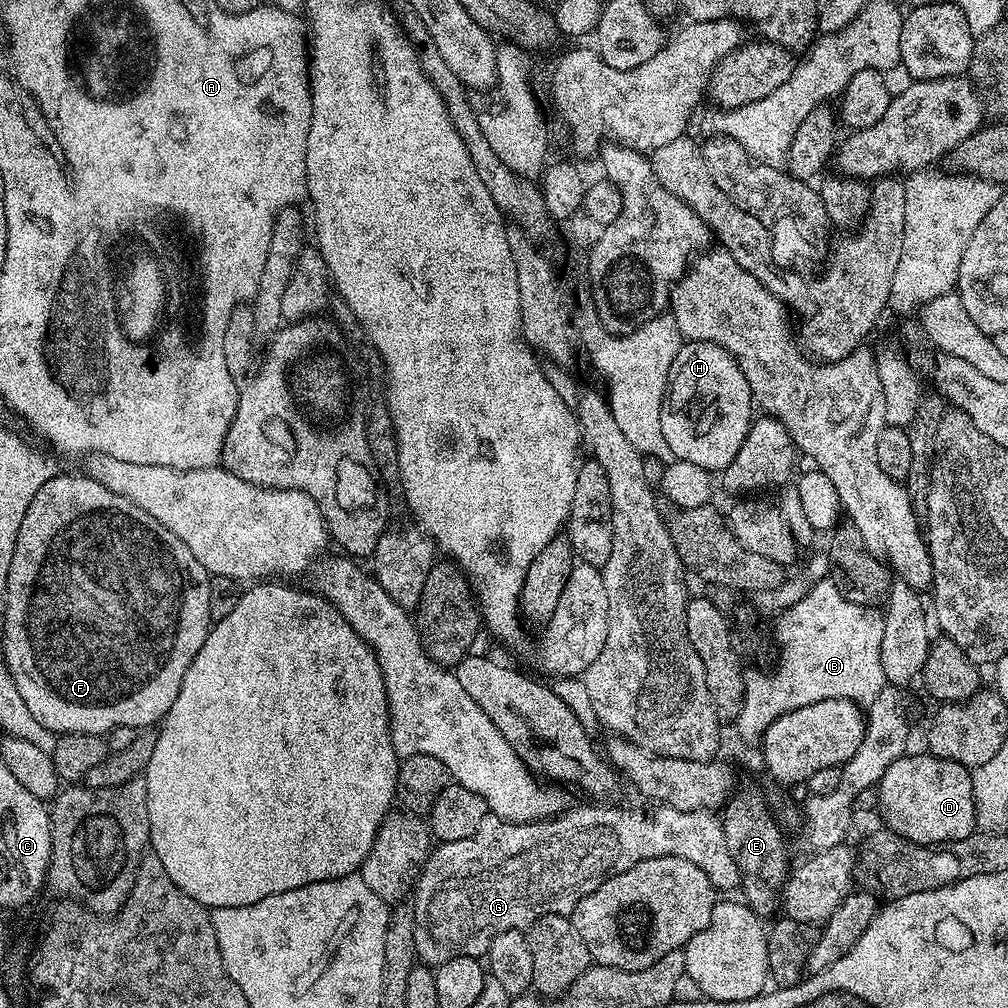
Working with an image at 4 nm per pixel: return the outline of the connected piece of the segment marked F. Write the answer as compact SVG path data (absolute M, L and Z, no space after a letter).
M57 474L45 482L42 490L34 494L34 502L26 510L26 518L22 518L22 526L18 530L18 542L14 546L14 558L10 558L10 574L6 582L6 594L2 598L4 604L4 652L2 658L14 678L14 686L18 686L20 700L26 702L26 710L46 726L46 730L63 734L66 732L85 732L95 736L104 736L118 726L130 726L137 730L148 730L159 725L160 721L174 706L174 698L178 698L178 690L182 690L182 678L186 678L186 670L190 670L190 662L194 662L194 654L202 650L202 642L206 642L208 629L214 621L210 614L210 574L186 550L186 546L162 522L157 522L146 510L138 510L134 502L106 490L91 476L63 476Z

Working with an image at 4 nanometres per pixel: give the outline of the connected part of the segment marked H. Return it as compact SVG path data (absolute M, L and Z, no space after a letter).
M687 341L668 371L668 389L659 417L673 459L721 472L734 460L747 436L754 401L741 368L726 349L714 343Z

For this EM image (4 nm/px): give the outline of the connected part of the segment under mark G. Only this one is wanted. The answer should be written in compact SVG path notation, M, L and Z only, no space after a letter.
M572 806L561 812L559 816L546 820L532 820L529 824L515 824L509 820L500 820L497 816L490 814L470 838L462 838L458 842L450 842L449 844L441 843L439 845L440 849L437 852L435 849L429 855L424 862L424 867L418 873L419 879L421 881L424 879L428 884L432 884L437 880L437 884L432 884L428 888L429 904L424 904L424 896L420 892L413 891L410 896L412 913L414 914L414 946L416 947L417 957L429 966L439 966L445 964L448 959L458 958L459 956L483 957L487 953L490 942L494 942L494 938L498 934L515 928L526 930L538 917L546 914L568 916L574 910L574 906L578 906L578 902L582 898L586 898L586 894L594 894L594 890L598 890L598 886L602 886L602 882L606 882L613 872L630 870L630 866L634 866L640 860L645 860L646 858L662 858L663 856L686 858L686 862L694 862L694 866L702 866L702 870L705 871L711 884L720 892L730 890L741 883L737 863L734 862L734 858L730 855L730 850L727 849L723 821L713 811L709 809L674 810L663 806L656 806L653 809L649 816L643 816L642 813L631 812L628 808L575 808L575 806Z

